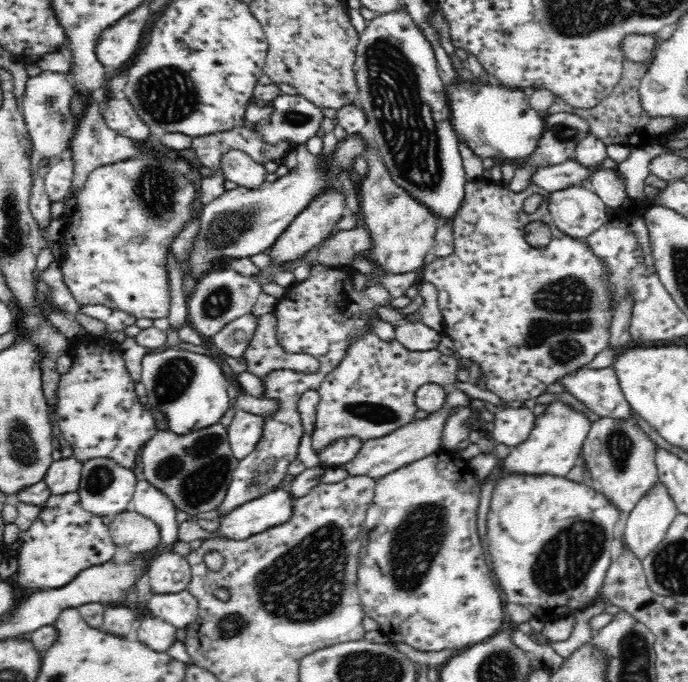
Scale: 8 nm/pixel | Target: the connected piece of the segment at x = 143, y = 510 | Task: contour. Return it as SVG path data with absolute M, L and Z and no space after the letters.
M146 479L136 483L130 504L130 509L149 518L159 527L161 539L159 546L153 550L140 553L138 556L139 559L144 560L144 565L142 572L136 578L138 593L134 606L143 608L145 605L144 595L151 589L150 577L148 576L149 564L157 556L168 551L168 548L179 540L179 524L177 524L177 508L174 503Z

